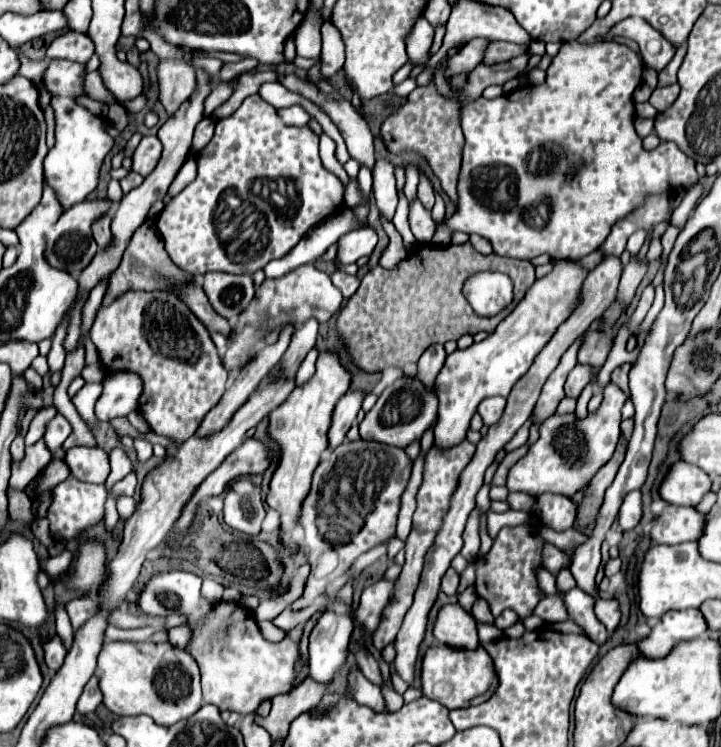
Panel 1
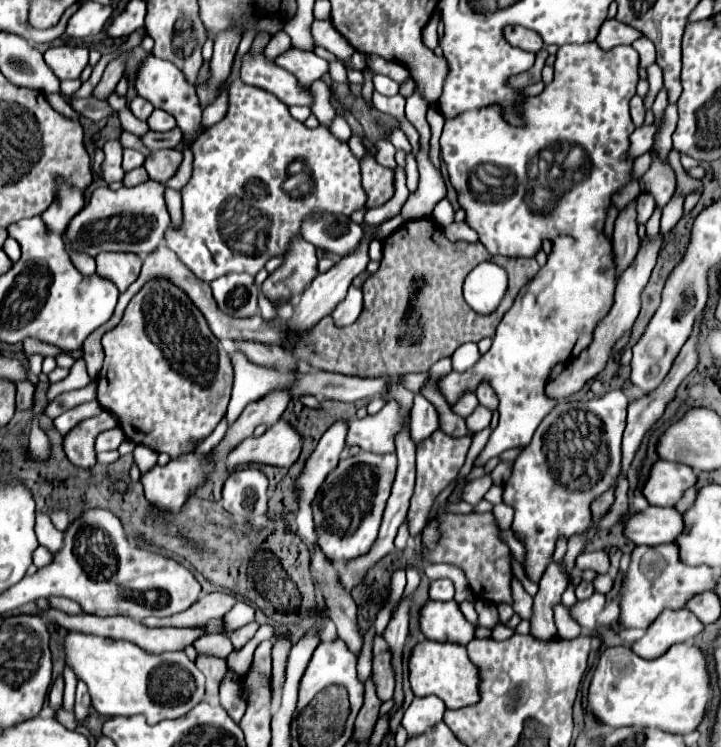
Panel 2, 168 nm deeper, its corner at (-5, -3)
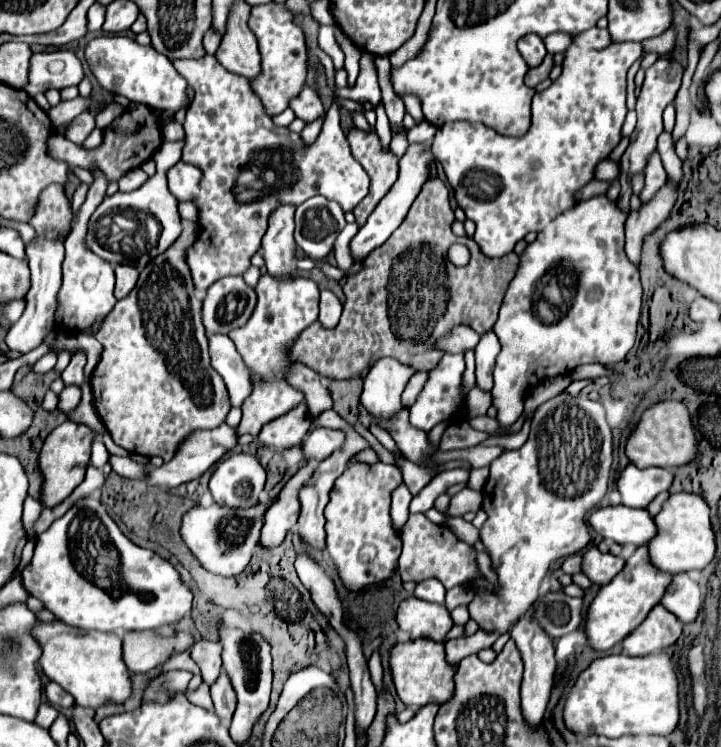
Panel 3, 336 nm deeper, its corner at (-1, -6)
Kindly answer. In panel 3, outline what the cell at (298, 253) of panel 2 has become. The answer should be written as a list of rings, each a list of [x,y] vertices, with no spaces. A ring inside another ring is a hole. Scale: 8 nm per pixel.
[[[283,204],[269,218],[269,228],[263,236],[261,254],[267,266],[267,272],[275,278],[289,278],[295,272],[295,254],[297,244],[293,240],[293,206]]]

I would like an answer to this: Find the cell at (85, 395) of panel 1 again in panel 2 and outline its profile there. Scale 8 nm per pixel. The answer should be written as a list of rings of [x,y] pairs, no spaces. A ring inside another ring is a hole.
[[[115,427],[115,429],[111,429],[111,431],[99,433],[95,449],[97,449],[97,453],[101,453],[101,451],[115,451],[123,441],[125,441],[125,435],[121,433],[119,427]]]

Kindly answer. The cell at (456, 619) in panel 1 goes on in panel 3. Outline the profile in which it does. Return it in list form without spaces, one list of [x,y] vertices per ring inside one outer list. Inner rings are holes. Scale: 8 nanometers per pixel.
[[[415,596],[401,602],[397,622],[403,632],[411,634],[411,638],[431,638],[437,642],[443,642],[447,632],[453,628],[453,618],[445,604],[425,602]]]

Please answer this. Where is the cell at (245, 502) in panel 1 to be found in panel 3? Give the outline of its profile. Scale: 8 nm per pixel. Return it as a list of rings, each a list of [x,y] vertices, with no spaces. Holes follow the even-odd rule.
[[[243,452],[223,458],[209,480],[209,490],[215,502],[227,508],[253,508],[259,502],[263,486],[263,466]]]

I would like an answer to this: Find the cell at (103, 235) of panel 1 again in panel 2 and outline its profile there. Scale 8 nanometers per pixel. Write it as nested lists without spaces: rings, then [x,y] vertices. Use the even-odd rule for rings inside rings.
[[[101,253],[97,259],[97,273],[117,285],[119,291],[125,291],[137,277],[143,265],[143,259],[135,253]]]

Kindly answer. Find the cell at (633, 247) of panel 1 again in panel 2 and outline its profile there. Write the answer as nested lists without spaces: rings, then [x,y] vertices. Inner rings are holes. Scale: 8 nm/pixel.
[[[643,191],[641,195],[639,195],[639,201],[637,201],[637,221],[643,225],[643,223],[647,223],[647,219],[651,217],[651,213],[653,213],[653,209],[655,209],[655,199],[653,199],[653,195],[649,193],[649,191]]]

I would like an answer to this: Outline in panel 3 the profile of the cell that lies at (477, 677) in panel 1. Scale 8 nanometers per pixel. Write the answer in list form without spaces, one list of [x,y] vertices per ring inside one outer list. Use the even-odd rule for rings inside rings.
[[[417,638],[417,640],[397,644],[391,650],[391,670],[393,670],[393,682],[397,688],[397,694],[407,706],[445,704],[455,694],[457,668],[447,662],[443,642],[433,642],[429,638]]]

